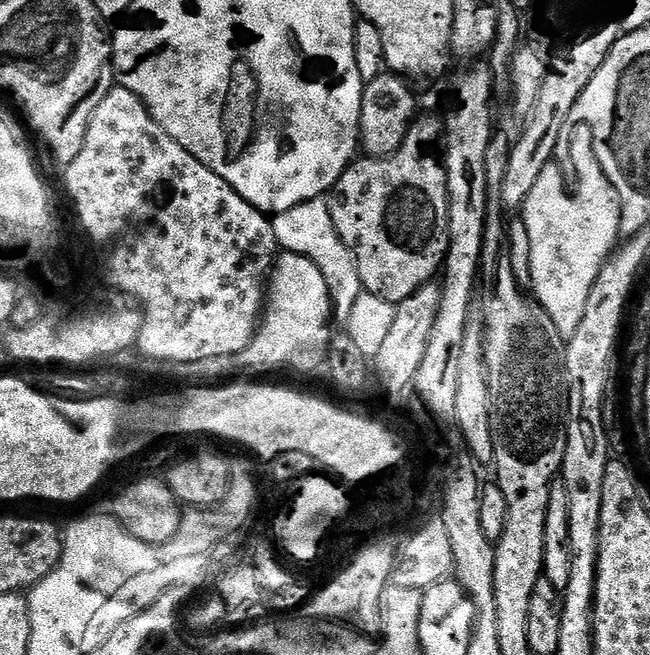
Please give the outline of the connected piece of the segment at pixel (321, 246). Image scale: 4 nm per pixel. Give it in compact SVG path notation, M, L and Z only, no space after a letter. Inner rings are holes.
M324 198L311 200L294 206L294 210L277 212L272 225L276 243L283 251L302 254L310 258L310 262L314 262L318 270L322 270L326 278L326 286L330 290L333 317L337 321L346 322L350 318L350 312L354 310L354 304L358 302L361 292L364 291L364 283L358 274L354 254L338 234L329 201Z

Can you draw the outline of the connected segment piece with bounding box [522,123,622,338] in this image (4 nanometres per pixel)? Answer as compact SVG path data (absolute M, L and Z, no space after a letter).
M577 123L575 127L572 144L580 148L572 156L572 168L576 171L576 193L568 192L567 186L564 185L564 172L559 168L559 163L553 162L546 166L546 170L542 170L538 182L534 182L534 190L530 190L522 209L526 230L530 234L531 295L543 306L546 314L550 314L554 326L558 326L558 334L565 338L572 336L574 330L578 330L582 314L586 314L586 301L590 298L590 290L594 290L598 274L604 269L604 263L609 256L616 251L622 236L620 196L614 190L610 178L606 178L596 153L591 151L594 146L594 134L588 124Z

